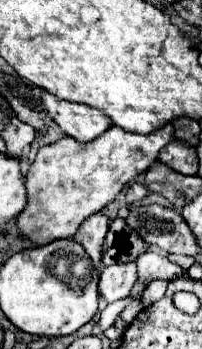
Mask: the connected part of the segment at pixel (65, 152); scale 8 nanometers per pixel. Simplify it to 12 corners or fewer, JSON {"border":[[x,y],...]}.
{"border":[[110,126],[42,146],[20,238],[72,238],[172,140]]}

